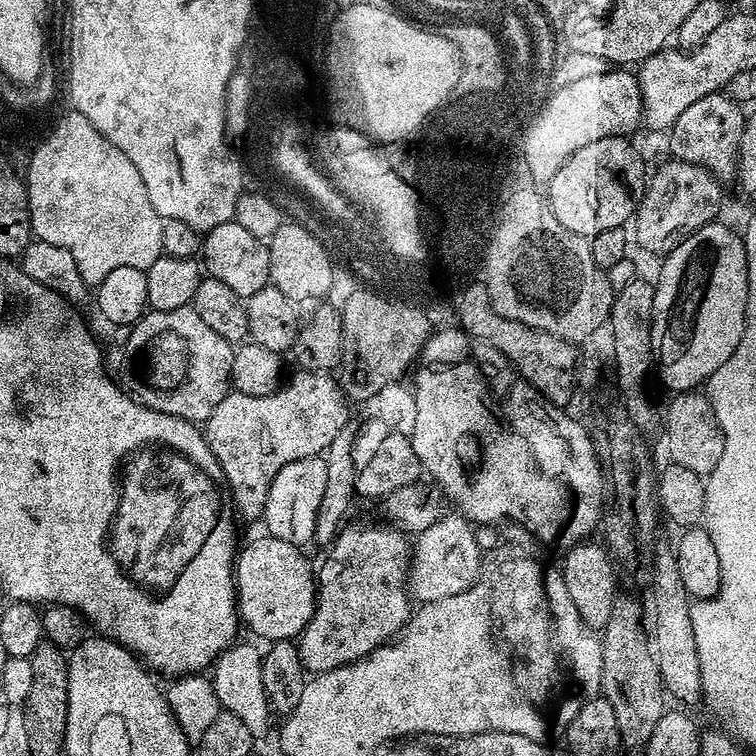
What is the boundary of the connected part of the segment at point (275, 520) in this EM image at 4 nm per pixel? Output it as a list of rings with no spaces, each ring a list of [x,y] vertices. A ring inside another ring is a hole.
[[[311,456],[298,462],[290,462],[290,466],[282,466],[282,470],[278,470],[270,486],[262,517],[262,524],[268,527],[265,528],[267,535],[301,546],[313,539],[314,526],[318,522],[318,506],[322,503],[322,494],[326,494],[327,465],[327,459]]]

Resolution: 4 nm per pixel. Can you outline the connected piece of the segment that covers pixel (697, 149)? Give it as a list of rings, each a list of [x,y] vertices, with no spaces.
[[[723,91],[698,98],[694,106],[688,107],[673,122],[670,133],[671,155],[678,160],[698,164],[721,181],[736,180],[736,155],[738,142],[744,129],[745,113],[741,105],[732,100]]]

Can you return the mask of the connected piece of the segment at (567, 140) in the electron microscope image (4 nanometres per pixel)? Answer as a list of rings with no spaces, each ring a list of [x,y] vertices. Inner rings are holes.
[[[607,70],[556,88],[543,102],[539,123],[528,132],[527,157],[533,162],[536,176],[545,179],[559,170],[568,157],[598,138],[627,137],[641,127],[644,107],[640,81],[628,70]]]

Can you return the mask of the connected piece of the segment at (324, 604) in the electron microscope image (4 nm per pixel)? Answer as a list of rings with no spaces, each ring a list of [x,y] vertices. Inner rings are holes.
[[[387,523],[350,524],[341,527],[336,533],[336,539],[327,549],[328,557],[318,564],[316,609],[298,637],[300,657],[305,669],[312,674],[353,664],[375,648],[395,640],[407,626],[408,618],[414,611],[408,591],[408,566],[412,563],[412,544],[409,537],[399,528]]]

